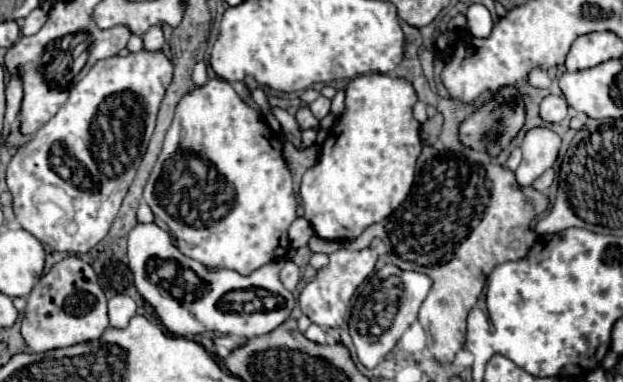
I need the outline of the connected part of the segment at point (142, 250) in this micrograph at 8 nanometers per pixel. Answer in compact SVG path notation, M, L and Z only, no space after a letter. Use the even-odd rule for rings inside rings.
M139 223L129 233L127 255L129 255L129 269L133 273L137 293L157 311L161 323L173 335L191 337L191 335L197 335L203 331L219 331L223 335L233 333L233 335L239 335L241 339L253 339L253 337L265 335L265 333L273 331L275 327L279 327L291 315L291 311L295 307L295 299L293 299L291 291L281 287L281 281L279 281L279 271L283 267L283 261L273 261L273 263L253 271L251 275L241 275L231 269L221 269L221 271L211 273L205 267L201 267L201 263L197 263L195 259L185 257L175 247L171 235L167 231L163 231L161 227L157 227L155 223L145 223L145 225ZM187 269L193 271L193 277L189 277L189 275L185 277Z

